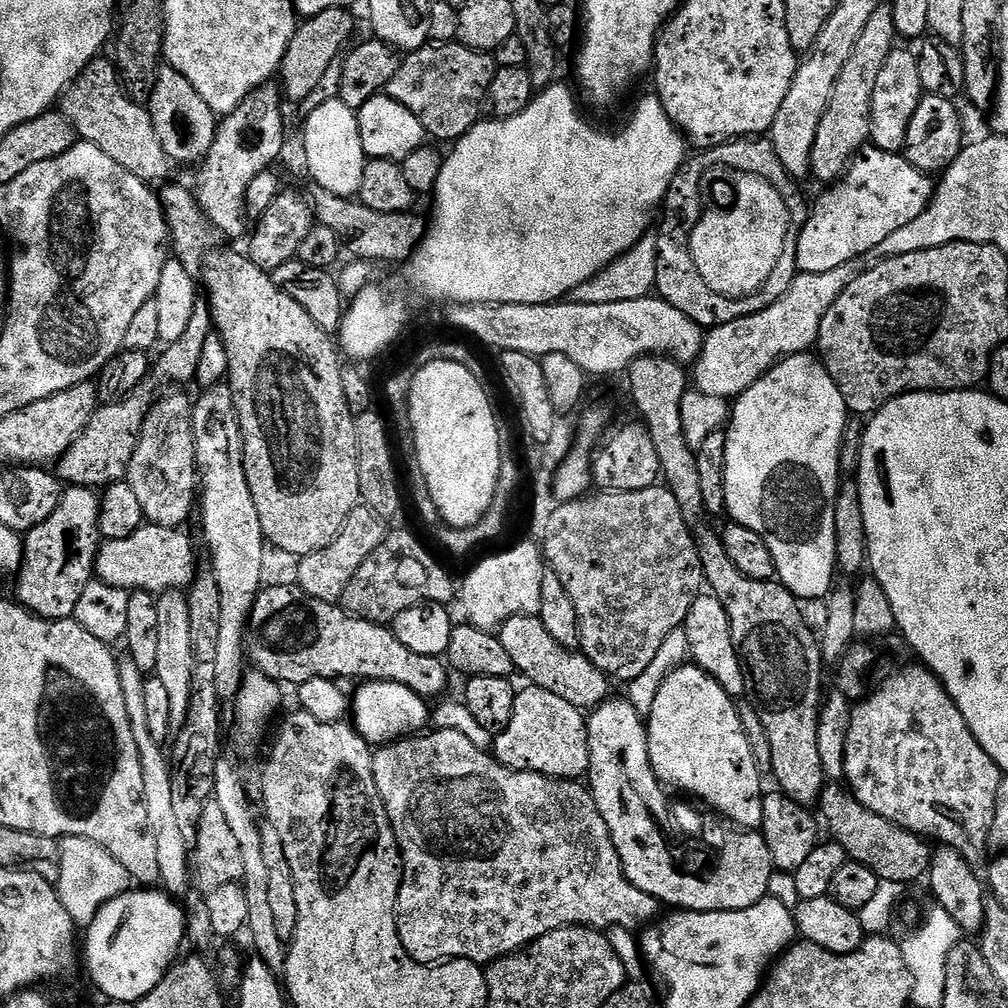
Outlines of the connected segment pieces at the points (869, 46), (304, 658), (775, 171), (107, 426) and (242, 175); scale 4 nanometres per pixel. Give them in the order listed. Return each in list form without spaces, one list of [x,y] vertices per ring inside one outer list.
[[[881,6],[874,10],[870,22],[862,29],[862,35],[850,54],[846,66],[842,66],[842,74],[838,74],[838,82],[834,82],[834,94],[830,94],[830,106],[826,106],[826,114],[822,114],[822,122],[818,122],[818,134],[814,138],[812,151],[811,175],[817,176],[824,186],[839,181],[848,171],[849,164],[856,159],[858,153],[869,143],[870,134],[870,98],[874,98],[874,85],[878,79],[886,58],[890,58],[892,49],[897,47],[898,37],[891,7]]]
[[[295,583],[276,584],[273,588],[265,587],[256,595],[252,613],[248,615],[248,626],[244,634],[244,650],[246,660],[255,671],[269,676],[281,685],[299,686],[310,682],[310,678],[355,678],[360,682],[381,680],[382,682],[398,682],[398,686],[406,686],[414,690],[414,694],[432,702],[448,692],[449,665],[441,657],[430,654],[414,654],[407,646],[402,646],[392,632],[391,627],[375,624],[357,616],[351,616],[339,603],[322,602],[318,598],[310,598]]]
[[[745,138],[722,144],[719,148],[707,149],[703,153],[704,161],[701,162],[699,171],[705,174],[713,165],[731,165],[733,163],[732,156],[736,155],[740,155],[740,162],[738,162],[740,170],[749,172],[752,175],[762,176],[766,182],[772,183],[776,188],[782,190],[785,204],[788,207],[788,220],[790,222],[786,230],[786,240],[782,247],[782,254],[784,256],[782,272],[785,272],[786,275],[781,280],[779,280],[779,275],[772,275],[768,283],[762,285],[756,293],[740,299],[728,299],[725,296],[715,293],[703,281],[701,274],[698,272],[698,267],[692,261],[691,250],[689,248],[689,238],[692,228],[700,217],[699,188],[700,182],[702,186],[702,180],[700,176],[699,178],[691,176],[688,170],[677,172],[662,205],[663,211],[668,211],[668,217],[661,222],[660,232],[657,231],[655,233],[656,249],[658,250],[658,258],[656,259],[658,274],[656,275],[655,291],[658,293],[659,299],[670,302],[670,306],[674,306],[674,310],[682,310],[682,314],[686,314],[686,318],[690,318],[705,330],[717,328],[726,322],[734,322],[738,318],[749,316],[758,310],[766,310],[766,306],[774,303],[784,290],[790,286],[792,277],[797,275],[798,272],[795,258],[796,243],[800,237],[801,228],[808,221],[808,213],[810,211],[809,205],[807,203],[804,205],[803,194],[796,189],[799,187],[795,183],[790,182],[790,177],[784,171],[782,162],[778,162],[778,154],[774,152],[771,139]]]
[[[197,299],[194,314],[190,314],[190,322],[186,326],[186,331],[182,333],[182,338],[178,338],[178,342],[167,344],[163,349],[165,352],[157,360],[155,357],[150,368],[150,378],[143,380],[130,394],[126,394],[122,402],[100,404],[97,407],[90,422],[78,434],[78,438],[74,438],[74,442],[55,465],[55,475],[59,476],[65,485],[93,490],[103,490],[110,484],[121,483],[127,477],[130,458],[134,458],[142,426],[157,399],[156,391],[167,384],[191,385],[198,374],[198,361],[206,338],[213,335],[212,310],[207,299]]]
[[[267,82],[227,113],[219,121],[214,146],[196,176],[194,191],[204,217],[215,231],[217,228],[232,240],[243,241],[250,228],[246,198],[250,182],[254,182],[258,174],[269,171],[284,152],[284,108],[280,100],[281,89],[275,83]]]

